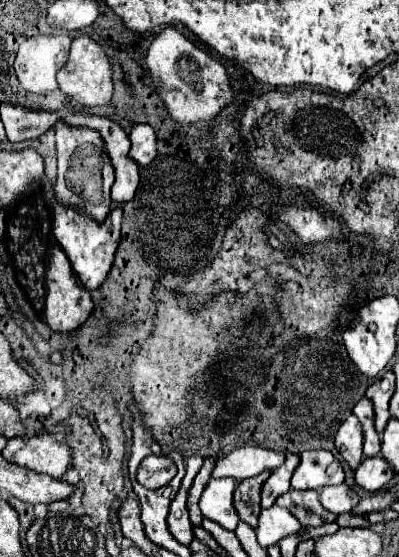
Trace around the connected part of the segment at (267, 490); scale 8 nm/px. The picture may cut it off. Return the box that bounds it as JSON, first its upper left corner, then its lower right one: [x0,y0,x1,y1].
[260,454,300,508]

